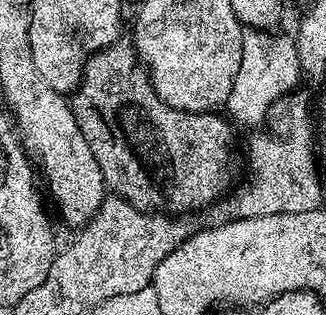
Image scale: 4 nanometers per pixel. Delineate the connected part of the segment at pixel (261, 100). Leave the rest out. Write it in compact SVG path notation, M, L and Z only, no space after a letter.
M249 29L244 35L242 62L238 64L238 76L234 76L234 84L226 103L226 110L229 110L227 113L233 123L256 126L260 122L261 125L268 117L268 110L302 78L295 41L291 37L283 38L275 34Z

